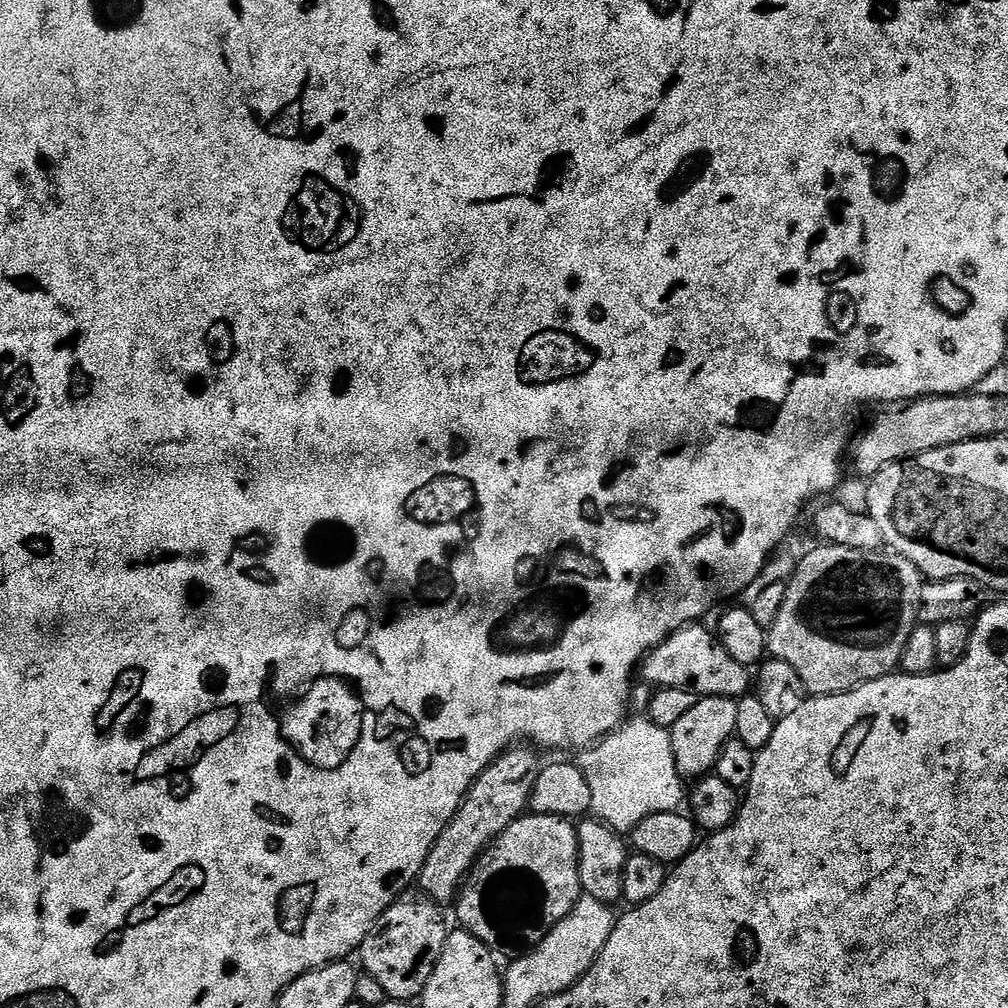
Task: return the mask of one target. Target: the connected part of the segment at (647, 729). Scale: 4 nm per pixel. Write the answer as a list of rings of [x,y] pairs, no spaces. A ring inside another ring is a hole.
[[[647,715],[634,716],[625,719],[616,731],[599,740],[591,748],[581,751],[578,757],[578,763],[584,771],[586,782],[590,782],[591,815],[613,826],[641,824],[646,818],[650,818],[650,814],[677,811],[681,807],[680,803],[683,800],[685,803],[686,800],[686,784],[674,762],[671,731],[658,726],[653,720],[649,720]]]

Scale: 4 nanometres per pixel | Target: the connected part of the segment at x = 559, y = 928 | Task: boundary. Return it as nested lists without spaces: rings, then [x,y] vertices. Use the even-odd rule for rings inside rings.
[[[581,898],[570,915],[548,929],[546,938],[538,947],[517,955],[513,959],[517,960],[506,968],[502,976],[505,1005],[536,1006],[549,996],[556,996],[559,992],[573,988],[592,969],[592,964],[616,927],[617,917],[612,916],[612,912],[613,909],[607,904]]]

